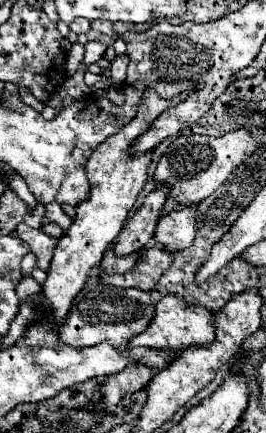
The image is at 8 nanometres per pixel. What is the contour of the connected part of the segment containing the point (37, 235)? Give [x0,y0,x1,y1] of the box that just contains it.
[16,223,58,271]

